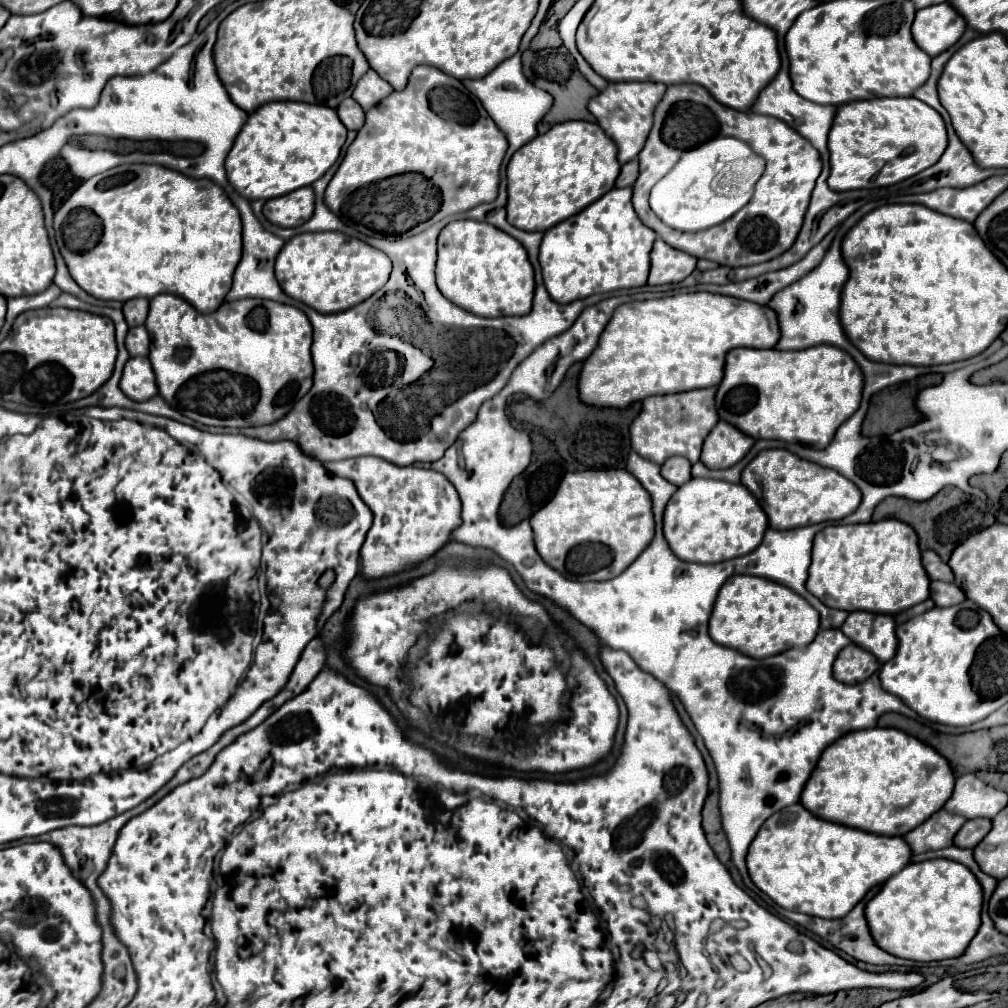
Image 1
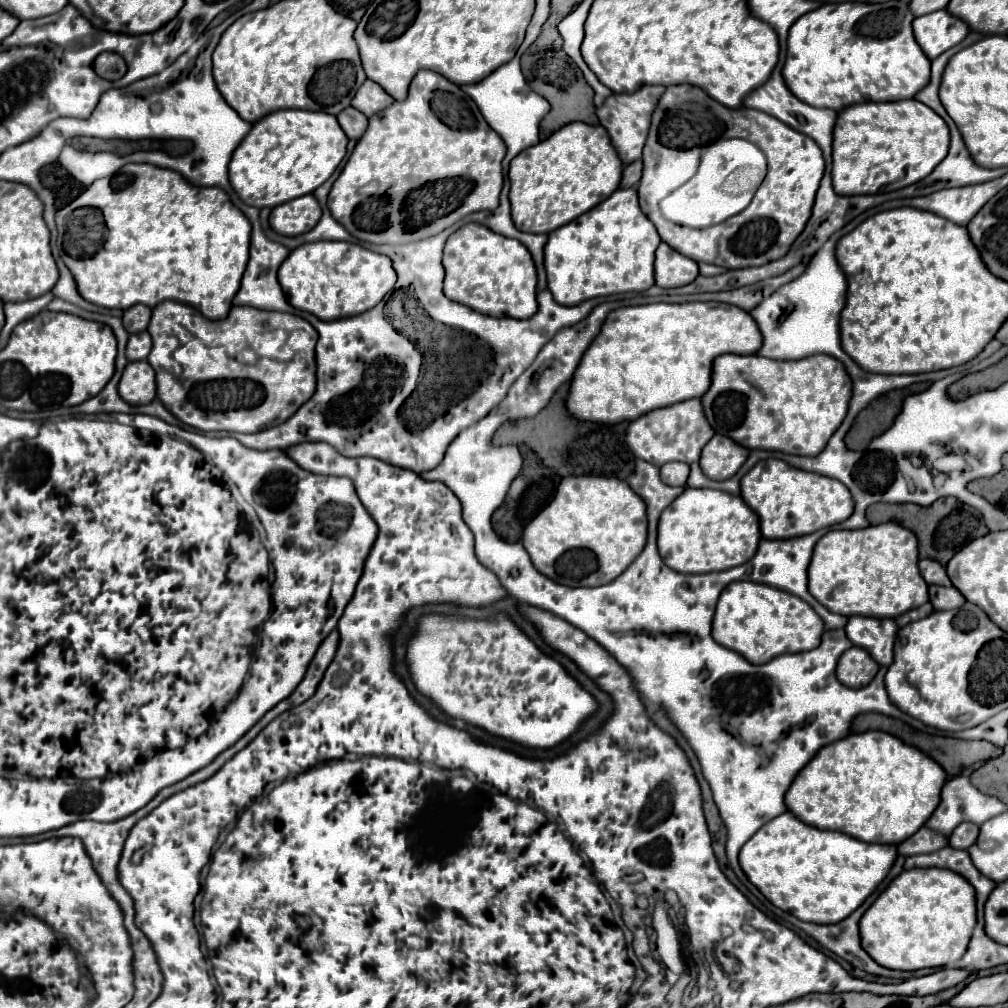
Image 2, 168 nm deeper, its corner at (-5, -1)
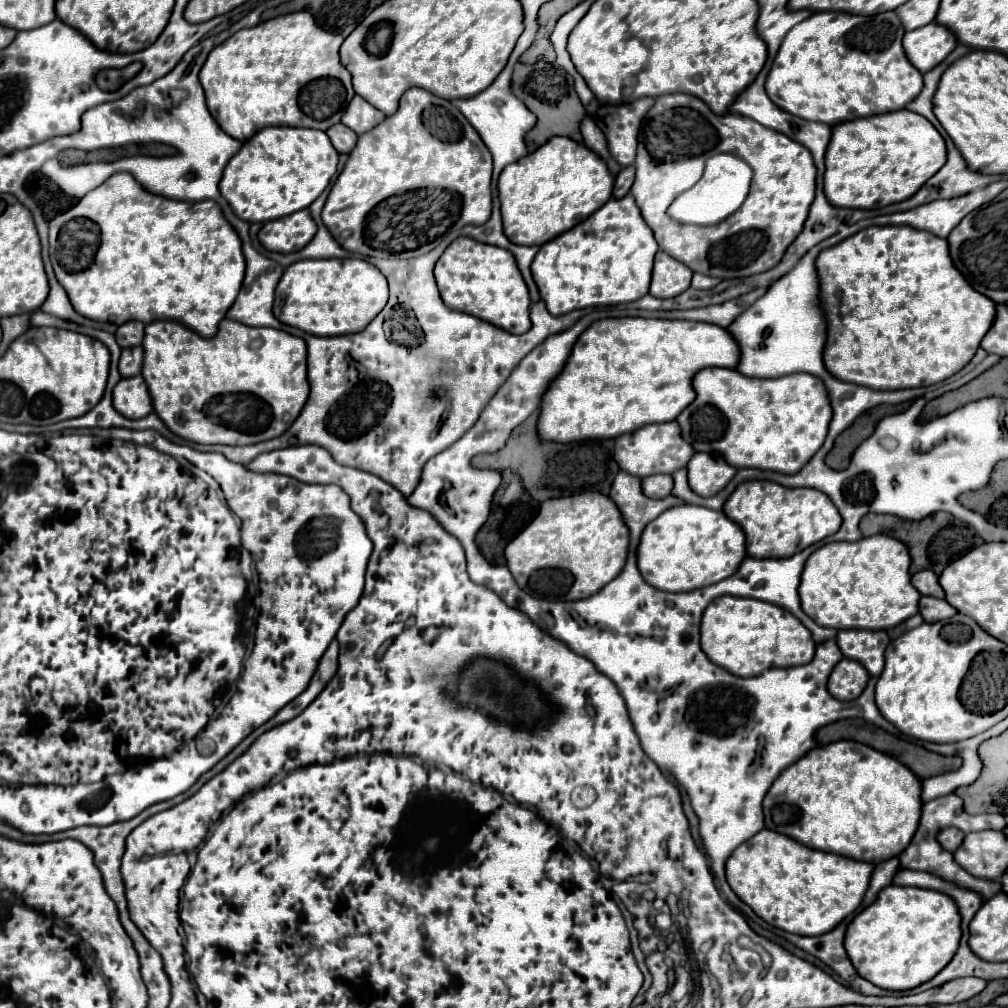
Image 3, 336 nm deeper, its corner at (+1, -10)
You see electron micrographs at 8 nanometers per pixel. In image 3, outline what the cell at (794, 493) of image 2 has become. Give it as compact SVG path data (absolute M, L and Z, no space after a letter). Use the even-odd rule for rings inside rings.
M748 480L738 484L728 502L724 514L730 516L746 534L748 556L754 558L784 558L816 544L834 532L838 532L842 518L836 506L816 488L786 488L770 480Z

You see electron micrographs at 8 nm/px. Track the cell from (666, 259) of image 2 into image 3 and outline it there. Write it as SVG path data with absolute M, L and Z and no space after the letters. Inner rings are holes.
M658 252L654 258L654 272L650 294L656 298L674 298L682 294L692 280L692 270L682 266L682 262L670 258L664 252Z

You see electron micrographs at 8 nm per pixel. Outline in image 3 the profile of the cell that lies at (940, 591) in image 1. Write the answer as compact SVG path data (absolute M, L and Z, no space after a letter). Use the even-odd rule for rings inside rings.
M922 596L920 598L920 616L924 622L940 622L948 620L956 614L956 608L952 608L946 600L934 598L934 596Z

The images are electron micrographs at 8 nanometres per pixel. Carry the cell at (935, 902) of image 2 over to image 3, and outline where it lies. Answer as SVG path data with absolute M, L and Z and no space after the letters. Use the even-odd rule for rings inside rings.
M886 886L874 904L864 908L846 930L846 952L856 968L856 972L868 982L886 988L886 990L910 990L920 986L922 982L934 978L946 964L956 956L960 946L962 916L958 904L944 892L914 888L914 886Z

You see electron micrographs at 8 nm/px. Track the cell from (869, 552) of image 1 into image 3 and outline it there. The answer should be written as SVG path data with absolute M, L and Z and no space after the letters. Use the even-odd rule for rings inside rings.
M884 534L856 542L830 542L806 560L798 588L802 610L826 628L888 630L918 614L918 590L910 584L908 548Z

